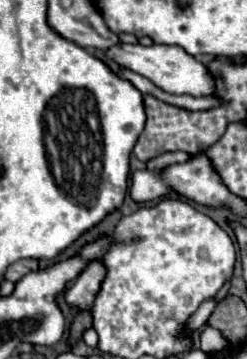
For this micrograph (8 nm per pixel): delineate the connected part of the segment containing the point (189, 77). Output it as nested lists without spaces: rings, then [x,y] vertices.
[[[119,43],[107,51],[107,57],[119,63],[121,67],[147,77],[149,81],[153,81],[157,87],[161,87],[167,93],[175,93],[175,95],[187,93],[193,97],[207,97],[207,95],[213,95],[217,89],[215,77],[209,73],[209,69],[201,61],[197,61],[193,55],[185,53],[181,47],[171,47],[171,45],[143,47],[143,45]]]

